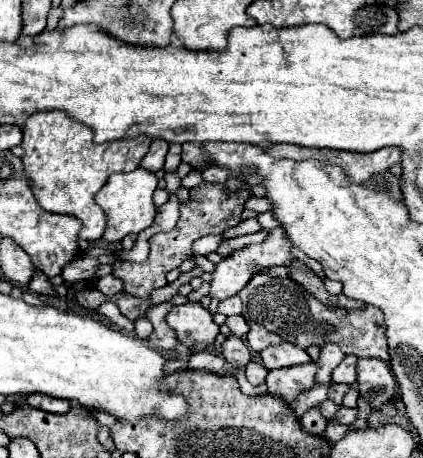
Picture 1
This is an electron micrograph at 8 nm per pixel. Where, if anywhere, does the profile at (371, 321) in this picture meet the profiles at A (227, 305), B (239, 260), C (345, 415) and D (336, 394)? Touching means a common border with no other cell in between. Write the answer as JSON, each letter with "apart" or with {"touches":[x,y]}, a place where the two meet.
{"A":{"touches":[241,303]},"B":{"touches":[247,282]},"C":"apart","D":"apart"}

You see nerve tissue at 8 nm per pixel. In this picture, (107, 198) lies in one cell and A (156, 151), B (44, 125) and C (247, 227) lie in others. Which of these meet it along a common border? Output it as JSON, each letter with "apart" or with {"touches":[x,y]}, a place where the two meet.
{"A":{"touches":[147,169]},"B":{"touches":[101,188]},"C":"apart"}

